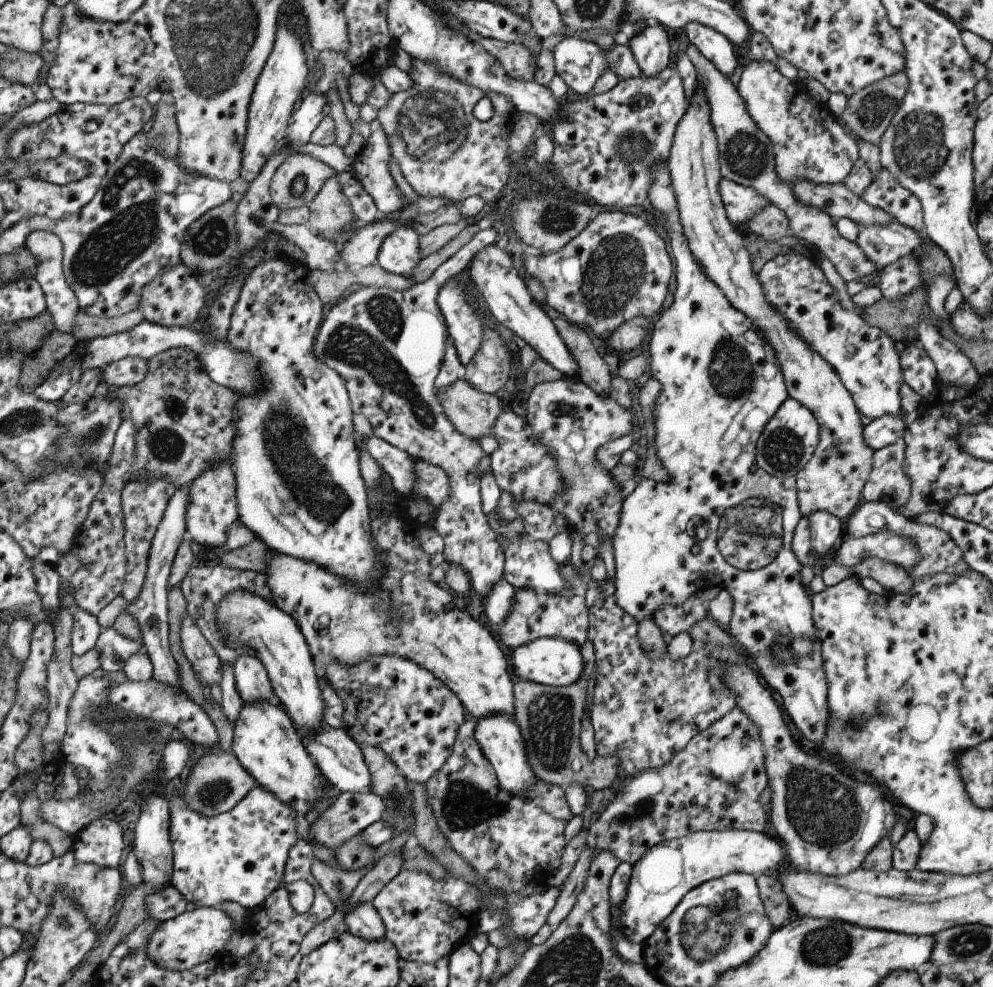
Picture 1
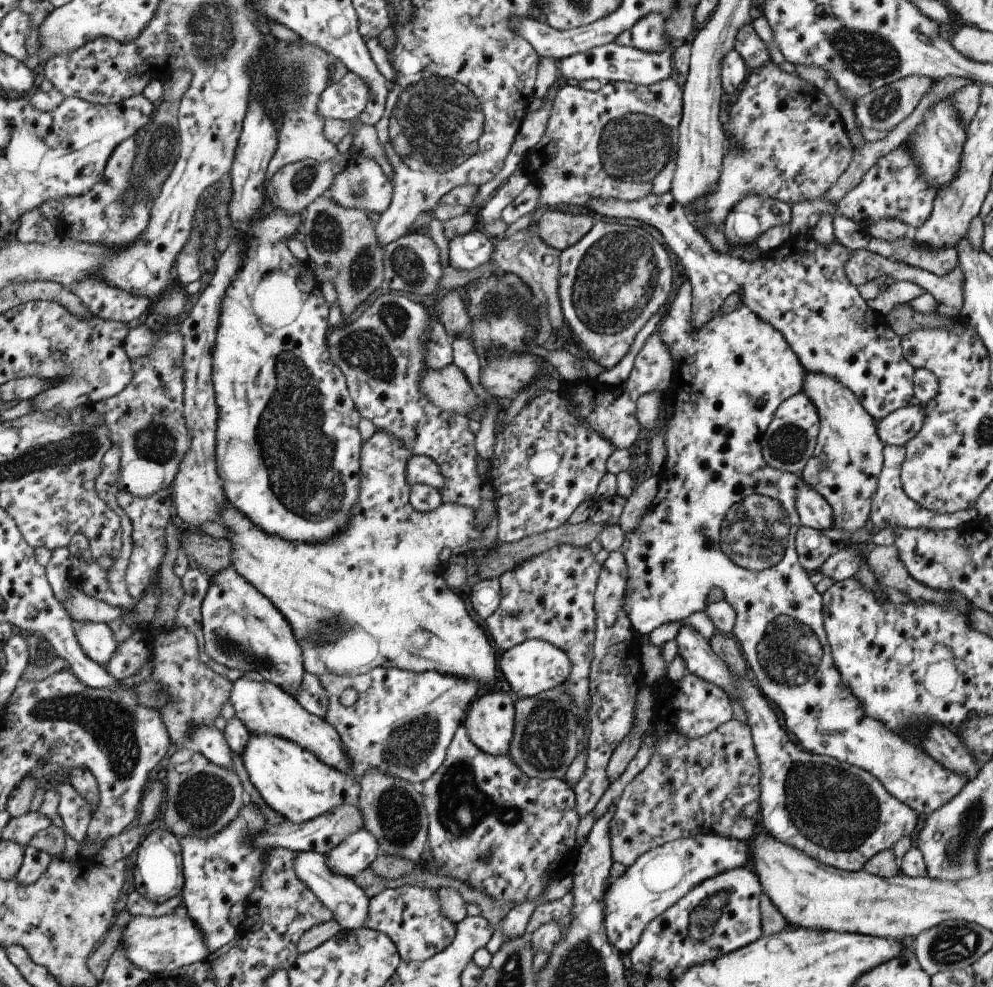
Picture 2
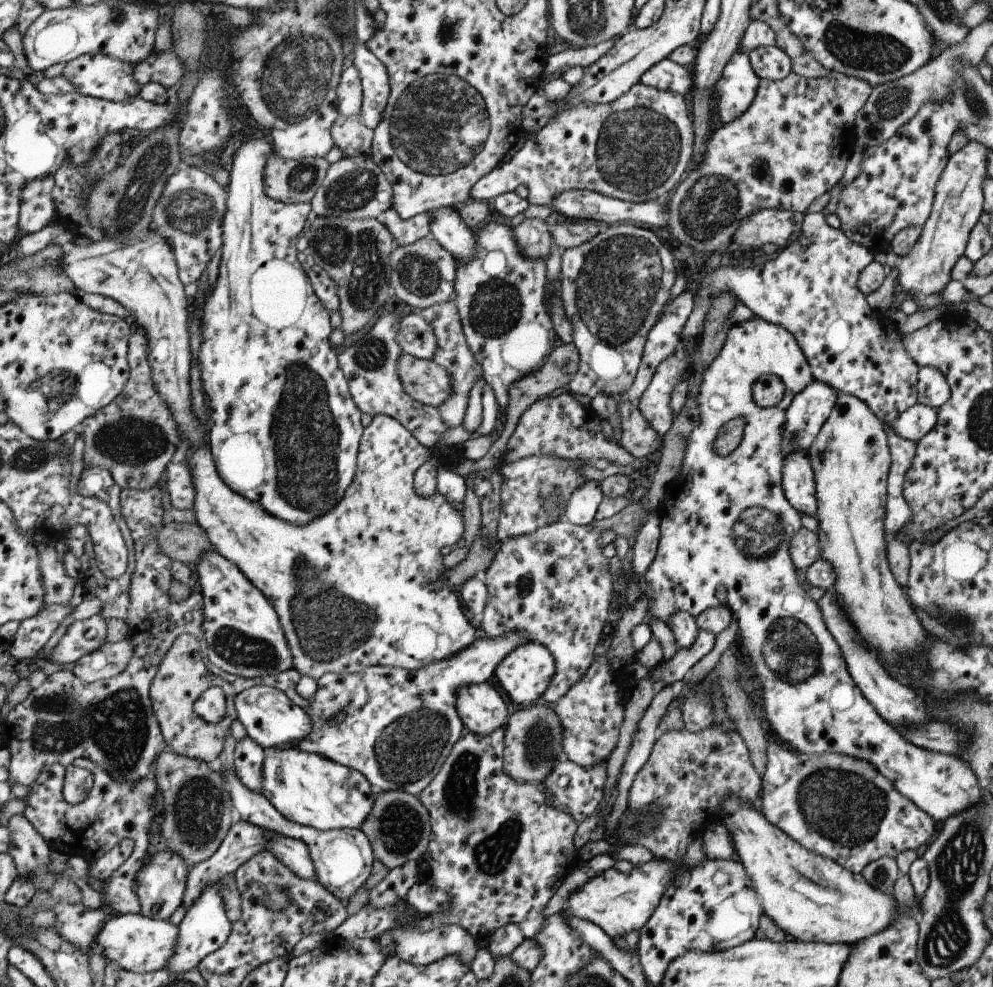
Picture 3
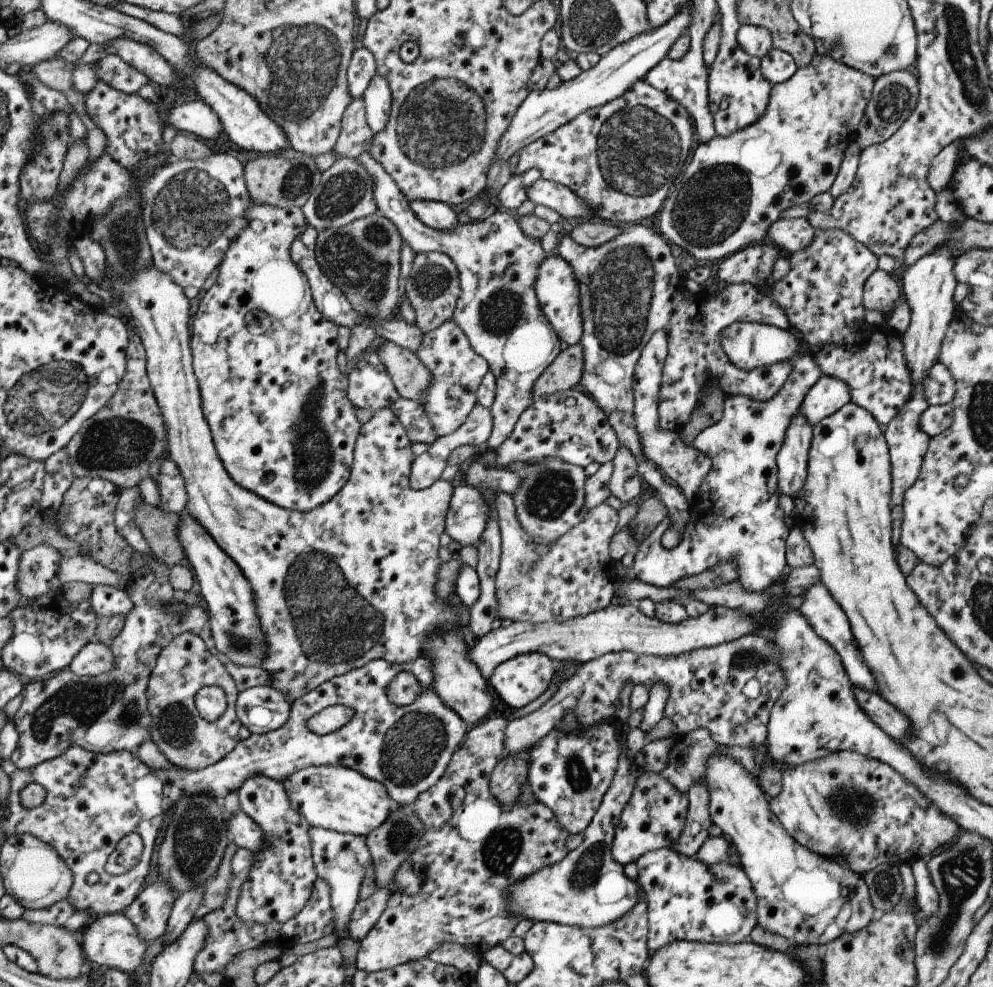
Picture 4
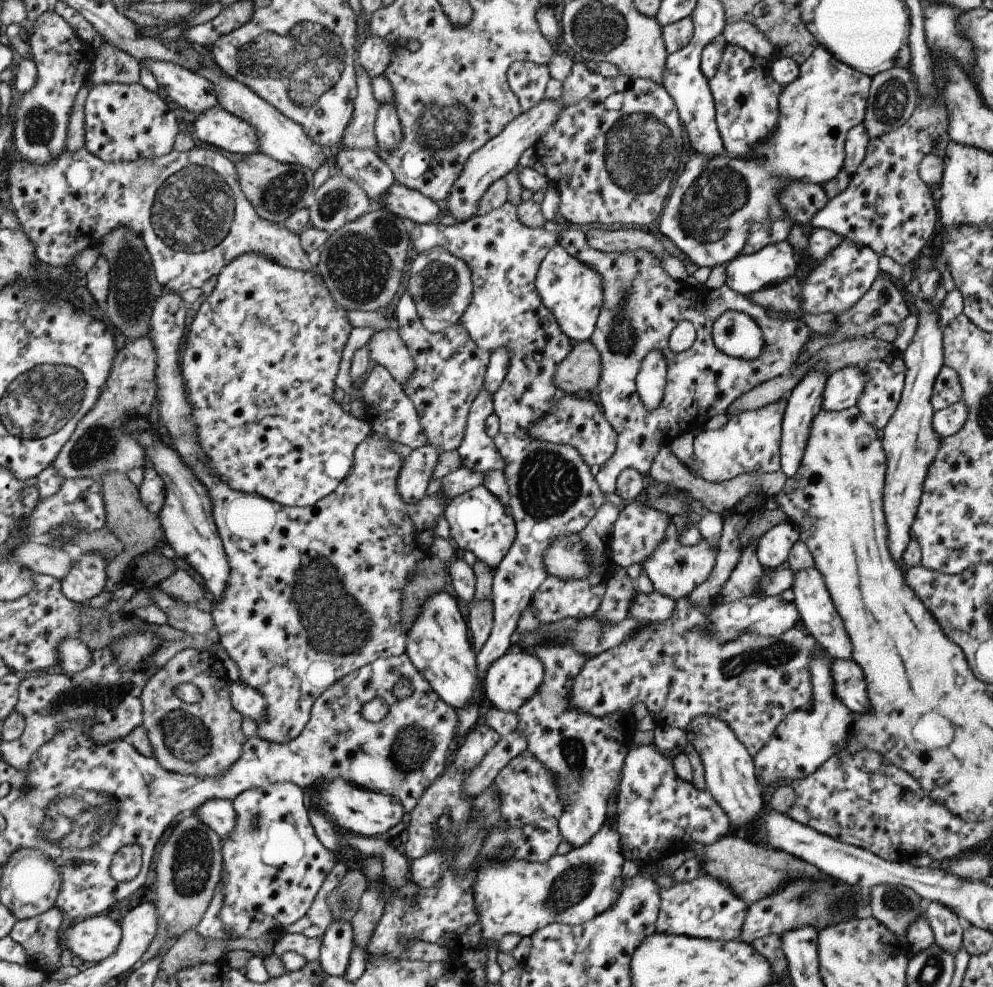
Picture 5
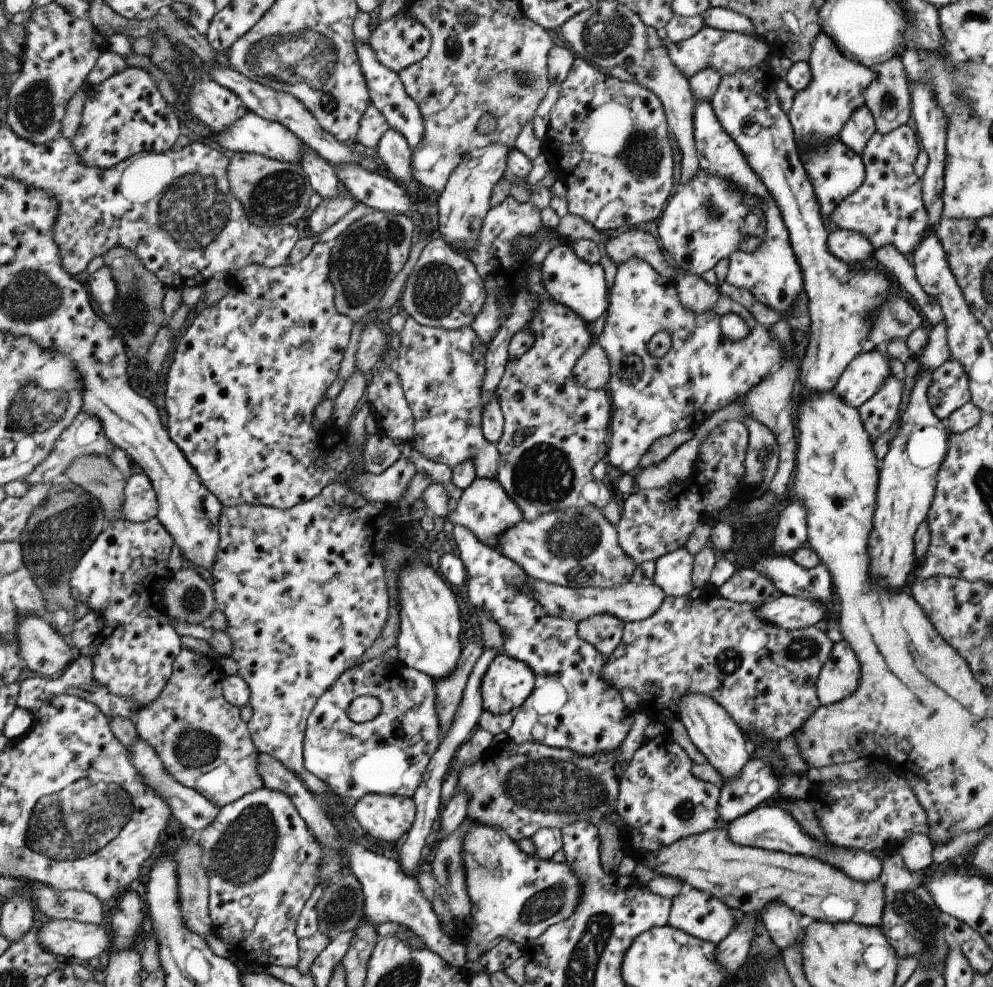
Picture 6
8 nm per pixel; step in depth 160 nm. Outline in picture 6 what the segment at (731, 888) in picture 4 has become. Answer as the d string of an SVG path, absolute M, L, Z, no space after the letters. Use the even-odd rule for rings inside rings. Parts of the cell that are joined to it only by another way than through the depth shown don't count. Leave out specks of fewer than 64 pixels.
M686 888L670 899L666 924L715 946L733 930L735 918L718 898Z

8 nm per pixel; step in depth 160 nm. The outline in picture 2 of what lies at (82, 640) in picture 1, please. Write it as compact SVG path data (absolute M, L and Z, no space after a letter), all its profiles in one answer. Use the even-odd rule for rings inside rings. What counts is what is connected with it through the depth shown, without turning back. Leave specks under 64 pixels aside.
M67 547L55 548L52 551L49 562L44 567L47 583L53 598L61 604L61 602L67 602L71 596L69 596L70 583L67 574L70 569L69 552Z

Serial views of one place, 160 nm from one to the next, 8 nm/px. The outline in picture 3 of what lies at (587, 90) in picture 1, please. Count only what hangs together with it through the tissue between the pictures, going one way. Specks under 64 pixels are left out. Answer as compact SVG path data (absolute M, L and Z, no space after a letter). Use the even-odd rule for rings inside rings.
M660 60L648 68L639 77L639 82L660 91L671 91L687 99L693 88L691 68L670 64L666 60Z

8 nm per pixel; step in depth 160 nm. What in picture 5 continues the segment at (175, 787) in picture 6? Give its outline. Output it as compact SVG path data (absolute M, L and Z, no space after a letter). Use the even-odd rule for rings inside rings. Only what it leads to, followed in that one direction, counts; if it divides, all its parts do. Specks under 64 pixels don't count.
M207 800L194 812L195 816L203 824L207 824L221 841L224 841L227 834L235 828L235 810L229 800Z

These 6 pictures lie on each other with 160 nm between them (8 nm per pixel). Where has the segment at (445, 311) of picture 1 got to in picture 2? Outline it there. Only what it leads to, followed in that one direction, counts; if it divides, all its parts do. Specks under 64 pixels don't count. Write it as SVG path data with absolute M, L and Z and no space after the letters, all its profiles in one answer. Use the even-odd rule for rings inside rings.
M466 333L452 337L452 354L454 366L457 366L471 387L479 386L479 370L481 370L481 358L473 344L469 342Z

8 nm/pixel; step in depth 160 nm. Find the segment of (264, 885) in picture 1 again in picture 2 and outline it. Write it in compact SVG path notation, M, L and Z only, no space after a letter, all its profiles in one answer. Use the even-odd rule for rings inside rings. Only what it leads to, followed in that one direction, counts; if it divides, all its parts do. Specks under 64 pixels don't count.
M246 799L237 816L219 832L209 838L181 836L178 839L182 859L183 888L180 898L187 916L193 920L203 936L205 948L209 953L229 944L235 938L238 928L232 928L227 920L229 908L237 902L245 903L247 896L259 882L263 862L269 850L253 848L247 838L259 832L267 820L256 804Z

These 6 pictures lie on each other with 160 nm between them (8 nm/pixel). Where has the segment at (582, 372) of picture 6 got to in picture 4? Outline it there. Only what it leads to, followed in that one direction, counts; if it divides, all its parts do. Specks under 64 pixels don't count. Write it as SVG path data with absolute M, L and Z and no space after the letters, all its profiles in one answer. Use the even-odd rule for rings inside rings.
M579 342L569 345L553 359L553 362L533 383L534 396L540 397L557 391L572 389L582 375L582 346Z

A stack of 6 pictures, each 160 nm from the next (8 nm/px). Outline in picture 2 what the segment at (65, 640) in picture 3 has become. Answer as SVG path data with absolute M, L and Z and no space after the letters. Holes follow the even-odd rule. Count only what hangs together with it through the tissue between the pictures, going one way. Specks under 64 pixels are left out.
M73 621L73 632L83 654L96 664L107 664L117 650L118 643L105 623Z

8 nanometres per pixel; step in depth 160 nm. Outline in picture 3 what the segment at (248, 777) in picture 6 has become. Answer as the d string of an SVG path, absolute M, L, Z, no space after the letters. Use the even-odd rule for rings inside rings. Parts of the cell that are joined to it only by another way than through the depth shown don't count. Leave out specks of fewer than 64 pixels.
M189 633L177 635L169 648L160 656L158 667L148 688L148 697L154 710L166 748L171 752L205 764L215 760L223 750L229 725L236 719L234 709L234 688L222 678L208 672L203 655L204 644L200 637ZM210 686L219 686L225 697L224 717L217 724L209 724L192 711L192 702Z

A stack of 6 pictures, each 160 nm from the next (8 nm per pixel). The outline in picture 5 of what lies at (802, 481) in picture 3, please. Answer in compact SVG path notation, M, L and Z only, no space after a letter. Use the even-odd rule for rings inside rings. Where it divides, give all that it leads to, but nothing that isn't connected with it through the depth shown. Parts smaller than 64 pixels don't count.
M809 370L805 376L800 378L799 383L786 398L786 406L783 410L780 426L779 469L787 478L793 477L797 468L799 468L799 464L801 464L801 458L809 436L809 428L811 428L811 420L821 410L821 392L823 392L827 376L828 374L821 372L821 370Z

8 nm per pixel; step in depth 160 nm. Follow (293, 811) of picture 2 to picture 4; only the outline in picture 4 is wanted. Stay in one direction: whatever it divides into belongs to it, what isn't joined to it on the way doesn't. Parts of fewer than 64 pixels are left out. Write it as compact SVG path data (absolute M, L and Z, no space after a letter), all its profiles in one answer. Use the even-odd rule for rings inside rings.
M308 766L293 772L281 784L294 811L312 827L365 837L393 810L393 802L380 782L369 780L353 769L342 766Z

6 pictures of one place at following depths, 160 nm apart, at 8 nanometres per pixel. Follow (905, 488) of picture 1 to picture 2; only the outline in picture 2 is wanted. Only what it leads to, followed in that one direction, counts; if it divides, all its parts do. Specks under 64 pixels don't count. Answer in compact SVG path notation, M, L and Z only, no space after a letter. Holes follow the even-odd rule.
M884 445L882 449L882 466L877 479L876 491L872 494L872 508L868 516L869 527L875 531L885 527L895 529L956 529L969 528L977 522L976 510L973 507L954 513L931 514L921 509L908 496L905 496L900 481L900 467L903 463L905 450L903 445Z

